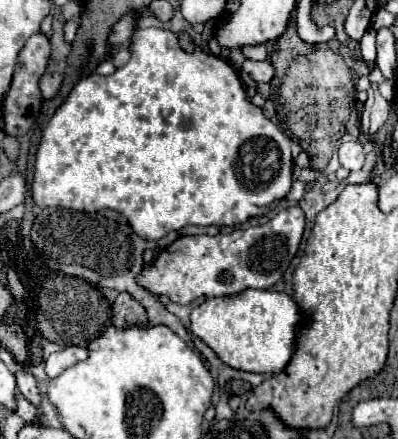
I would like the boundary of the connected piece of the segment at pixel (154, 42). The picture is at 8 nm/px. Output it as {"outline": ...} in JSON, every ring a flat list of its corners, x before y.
{"outline":[[137,28,129,42,131,58,123,68,117,68,111,76,99,76,89,74,81,78,73,90,69,92,67,100,57,108,55,116,49,120,47,128,43,130,41,144,37,150,37,162,35,162,35,178,33,178,33,200,39,208,45,206,59,206,79,212,97,212,103,208,111,208,119,214,123,214,133,232,145,240,159,240,171,230,181,230,183,226,195,224,195,226,209,226,215,224,219,228,223,226,237,226,245,224,249,218,259,218,271,208,275,202,283,200,293,184,293,156,291,156,291,138,285,136,283,130,279,130,269,118,265,118,263,110,259,106,253,106,247,100,245,88,231,66,221,56,205,54,203,50,193,50,191,54,185,52,179,42,177,34,163,28]]}

